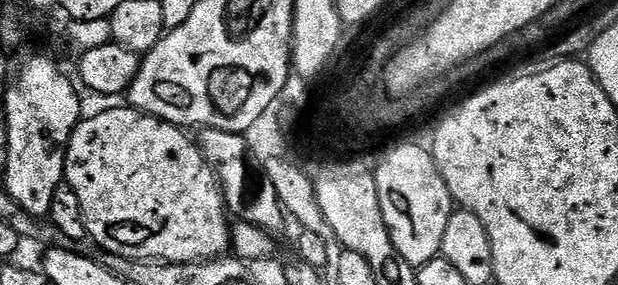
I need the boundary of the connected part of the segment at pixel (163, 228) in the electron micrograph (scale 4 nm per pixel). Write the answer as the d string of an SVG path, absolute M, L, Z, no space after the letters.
M131 105L116 106L113 110L104 110L93 118L85 117L74 128L70 136L70 144L66 152L66 164L64 165L64 182L70 188L74 188L78 201L82 204L82 216L86 220L88 238L96 241L99 248L106 254L117 254L120 258L131 258L133 262L152 262L163 264L166 262L211 262L229 253L232 244L232 226L230 211L224 203L224 188L220 185L212 166L204 159L199 145L187 138L181 127L164 122L161 118L155 118L149 114L143 114L140 110L132 109Z

